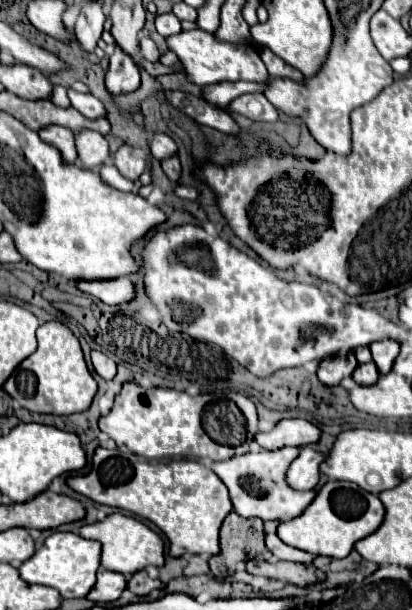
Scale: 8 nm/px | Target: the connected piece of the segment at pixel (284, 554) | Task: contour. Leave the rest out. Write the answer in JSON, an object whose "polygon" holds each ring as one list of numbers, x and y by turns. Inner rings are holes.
{"polygon":[[267,534,265,544,267,544,267,548,275,554,275,558,279,558,279,560,311,564,311,562,317,558,317,556,313,556,313,554,309,554,309,552,303,552,303,550,297,550,297,548,293,548,293,546,287,546,285,542,279,540,277,534]]}

